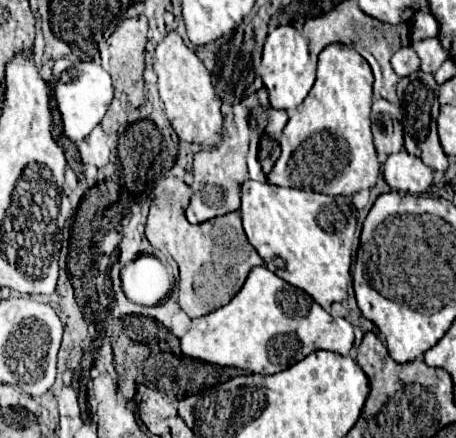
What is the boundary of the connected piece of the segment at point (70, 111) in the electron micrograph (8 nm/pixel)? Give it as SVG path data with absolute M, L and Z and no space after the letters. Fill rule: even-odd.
M70 58L56 60L52 74L54 74L54 96L58 102L58 110L62 114L64 134L70 140L78 142L86 138L108 112L108 106L112 102L112 78L102 66L94 62L80 62Z

